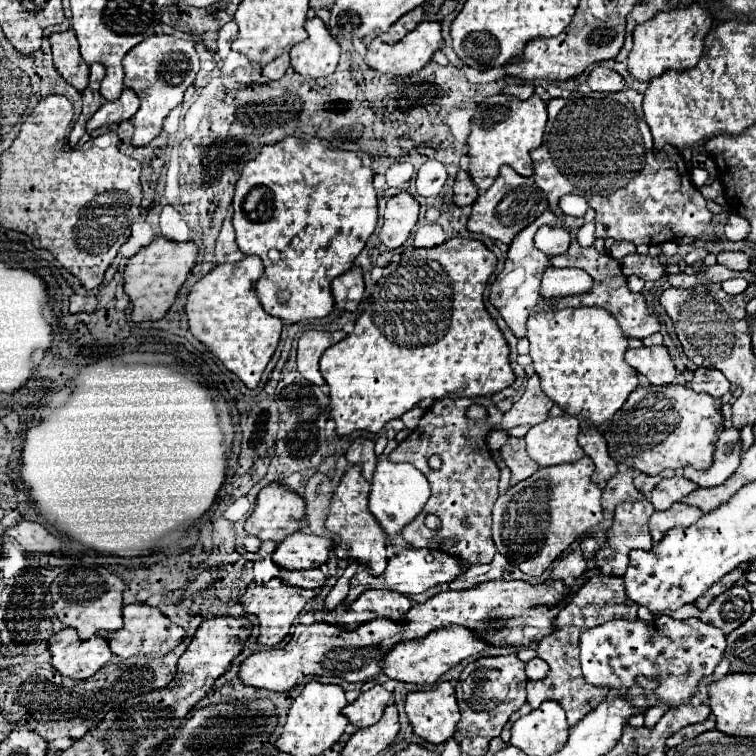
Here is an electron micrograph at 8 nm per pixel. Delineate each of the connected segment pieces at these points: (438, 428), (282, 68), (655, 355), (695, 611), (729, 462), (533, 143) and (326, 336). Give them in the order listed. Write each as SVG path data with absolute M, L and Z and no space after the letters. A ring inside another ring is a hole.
M486 396L472 398L472 402L482 404L488 410L490 418L486 422L470 422L466 418L470 398L440 398L420 418L418 428L412 430L410 436L402 440L388 458L394 462L410 462L412 466L416 466L428 478L432 490L422 512L404 526L404 540L414 548L432 548L432 544L442 544L440 540L452 540L444 542L442 550L460 556L468 564L488 564L496 552L490 526L492 508L498 498L500 470L490 454L490 448L486 446L486 438L494 430L494 426L502 422L502 412ZM432 454L438 454L442 458L442 468L436 472L430 470L426 462ZM430 512L442 520L442 526L438 530L430 530L424 524L424 516Z
M282 54L276 60L272 60L270 64L266 64L262 68L262 74L266 78L270 78L270 80L278 80L278 78L282 78L286 74L288 68L290 68L290 58L288 58L288 54Z
M640 346L626 350L626 362L644 374L650 384L670 384L676 376L674 360L666 346Z
M734 584L724 594L716 596L714 602L706 610L700 610L698 606L684 606L682 610L666 612L666 614L670 614L672 618L682 618L682 620L694 616L706 624L720 628L724 634L730 634L752 614L752 602L750 602L748 590L740 584Z
M726 428L718 438L718 452L714 464L708 470L696 470L692 466L684 466L682 476L698 486L720 486L740 466L740 452L742 452L740 432L734 428Z
M496 94L480 102L472 116L472 132L468 136L468 156L470 156L470 176L480 192L492 186L500 168L504 164L512 166L522 176L532 176L532 158L530 150L542 144L542 134L546 126L546 104L538 94L532 94L528 100L516 96Z
M316 330L304 332L298 340L298 372L312 384L322 386L324 378L318 368L320 356L324 354L326 348L334 346L342 338L346 338L346 334L342 330L338 330L338 332L316 332Z

